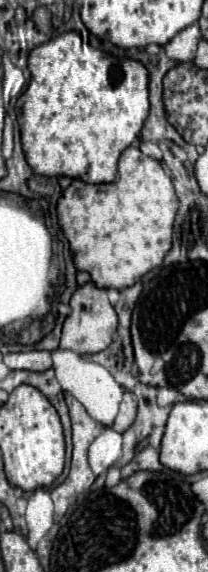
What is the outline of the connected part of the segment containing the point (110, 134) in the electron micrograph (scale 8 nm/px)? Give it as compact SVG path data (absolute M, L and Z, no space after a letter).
M64 32L52 38L52 42L36 46L36 50L28 56L28 68L32 78L26 92L16 102L16 112L22 149L30 168L42 176L60 174L90 184L114 182L120 154L138 138L150 112L148 70L144 70L144 64L132 58L116 58L106 54L82 42L78 32Z

